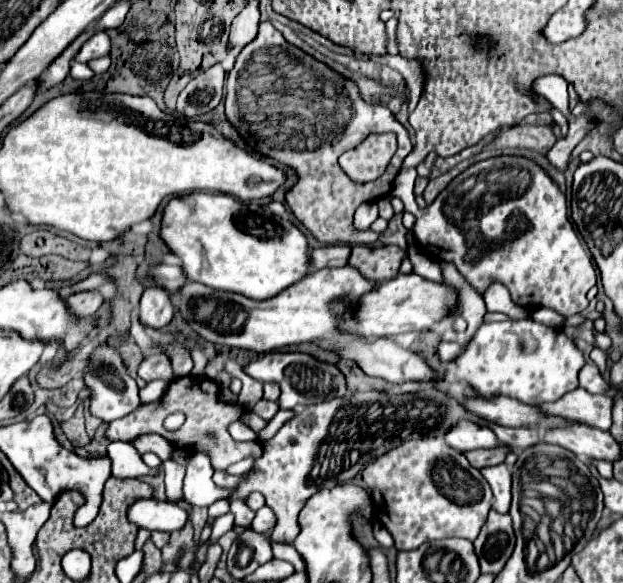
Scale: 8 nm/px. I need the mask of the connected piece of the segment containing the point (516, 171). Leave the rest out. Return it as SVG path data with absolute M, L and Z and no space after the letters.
M495 156L475 162L461 172L425 210L413 210L417 222L413 226L415 240L433 256L453 262L457 270L481 294L491 280L503 282L515 304L519 306L547 306L563 316L583 312L589 304L587 292L597 282L597 272L591 266L592 257L567 218L567 200L559 184L535 160L525 156Z

